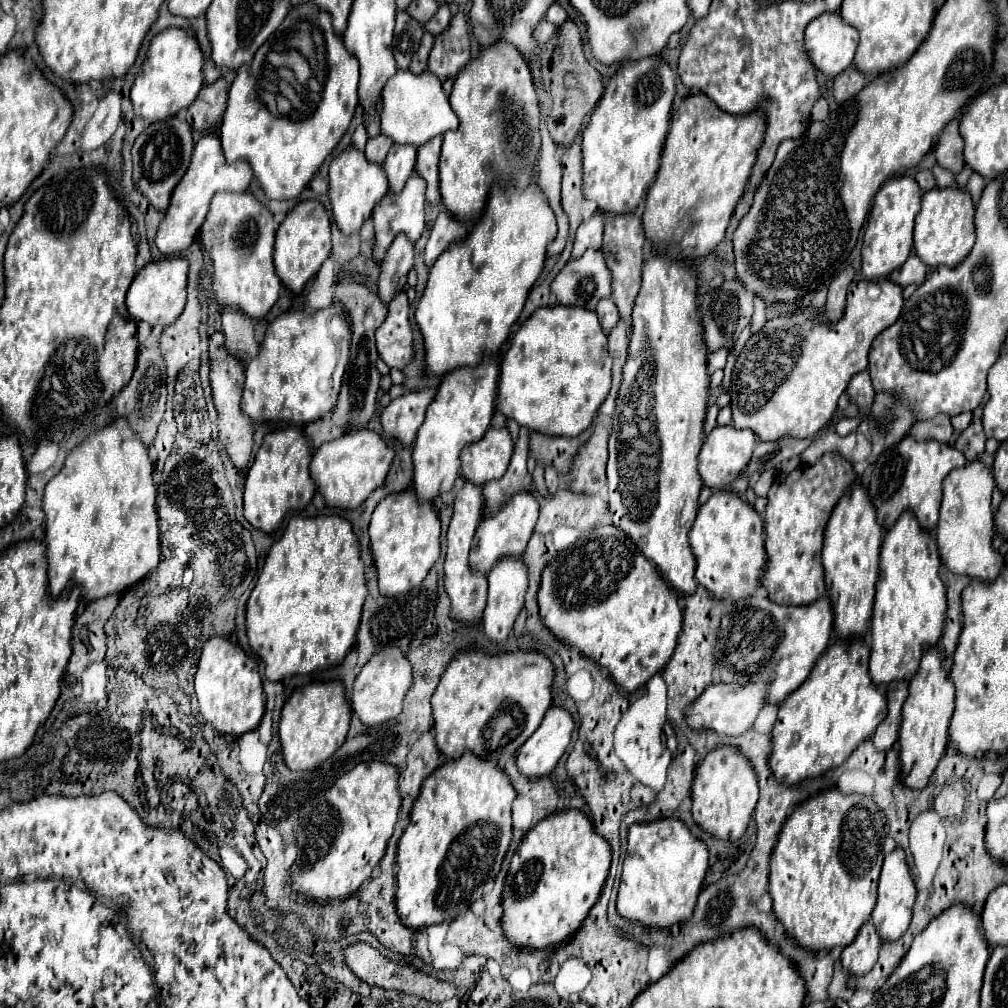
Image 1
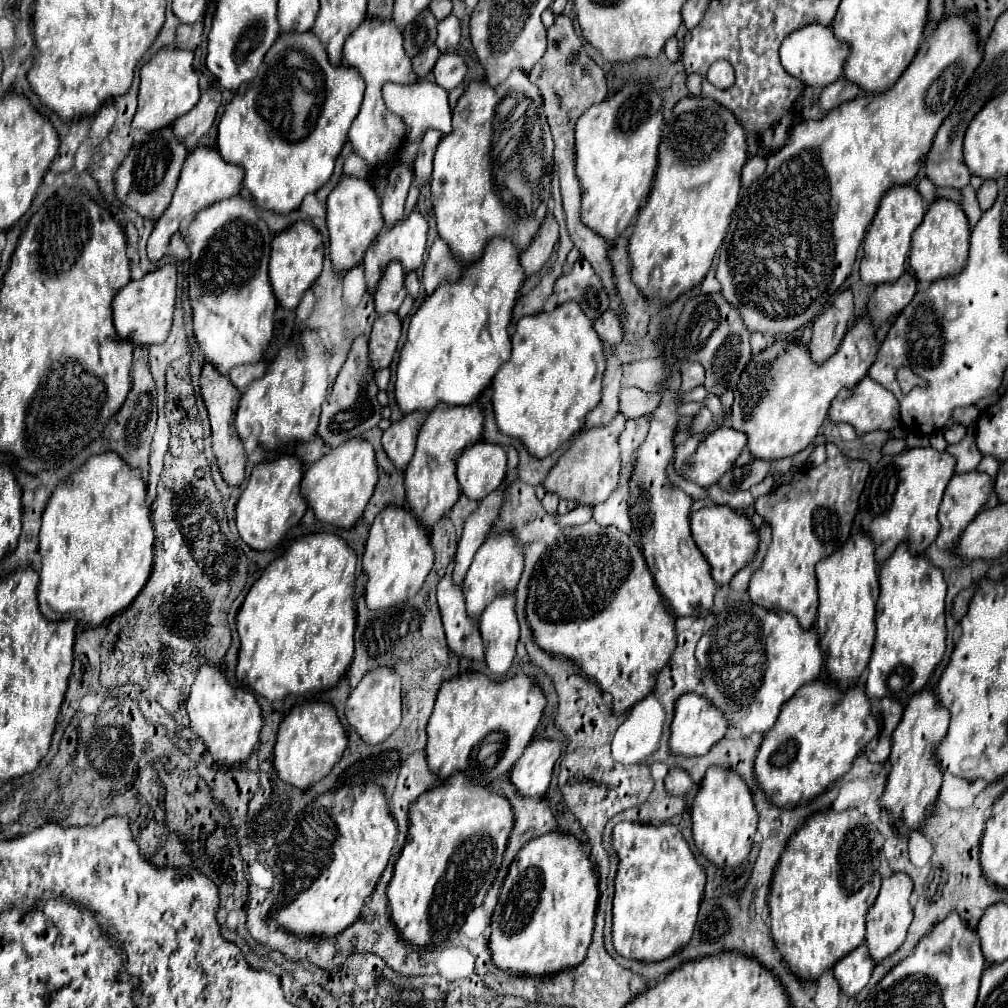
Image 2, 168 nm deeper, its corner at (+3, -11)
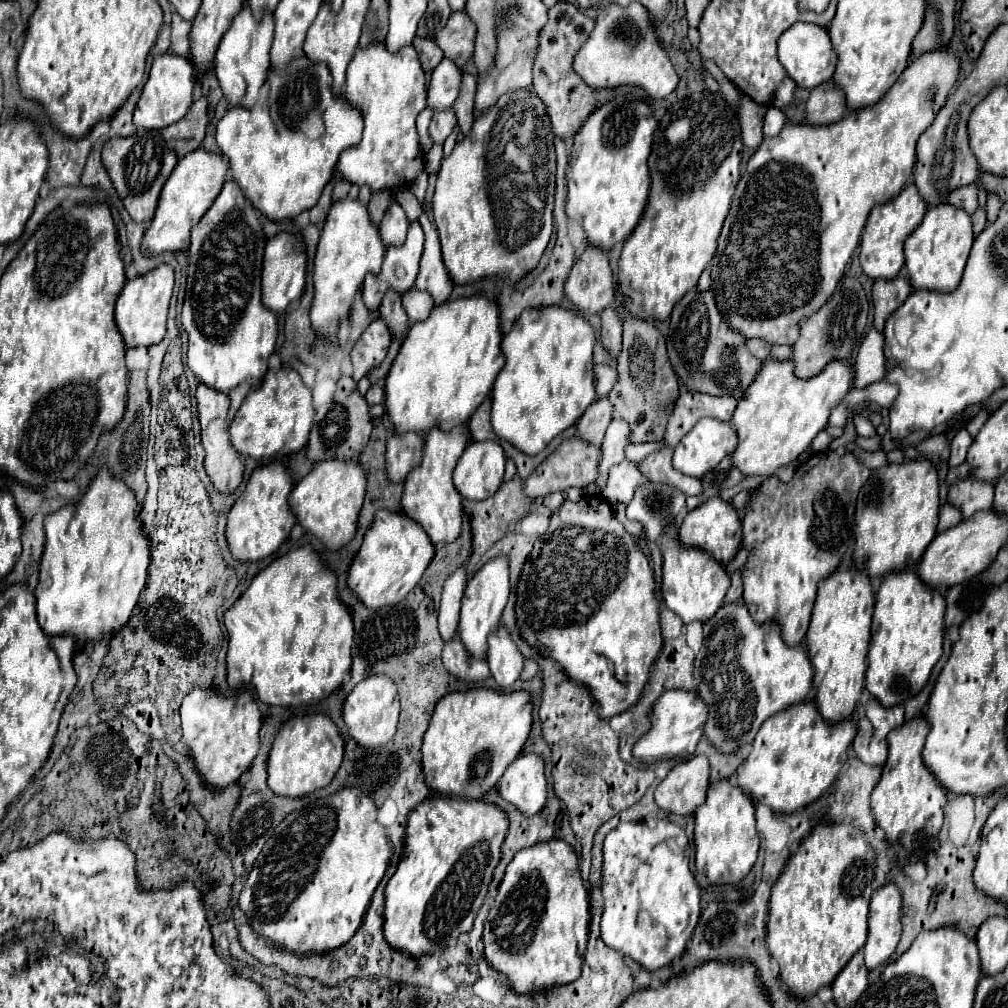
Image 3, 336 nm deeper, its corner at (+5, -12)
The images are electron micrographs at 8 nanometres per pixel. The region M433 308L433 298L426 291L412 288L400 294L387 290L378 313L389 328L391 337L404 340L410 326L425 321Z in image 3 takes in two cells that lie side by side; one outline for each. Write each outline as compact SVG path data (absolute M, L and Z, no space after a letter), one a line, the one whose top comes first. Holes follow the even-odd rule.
M416 288L409 289L402 294L402 304L411 325L418 321L425 321L434 308L431 295Z
M387 290L378 313L387 325L392 338L404 340L410 329L409 316L402 304L402 294Z

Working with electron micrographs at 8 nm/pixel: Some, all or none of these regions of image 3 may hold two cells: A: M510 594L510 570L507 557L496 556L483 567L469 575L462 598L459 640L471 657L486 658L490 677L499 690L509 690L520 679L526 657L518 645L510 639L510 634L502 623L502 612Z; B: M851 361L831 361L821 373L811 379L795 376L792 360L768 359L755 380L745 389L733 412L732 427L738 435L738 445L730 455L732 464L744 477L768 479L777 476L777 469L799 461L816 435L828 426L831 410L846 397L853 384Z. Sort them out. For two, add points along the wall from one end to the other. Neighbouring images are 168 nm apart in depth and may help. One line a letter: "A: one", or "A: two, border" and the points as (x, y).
A: two, border (501, 621), (487, 637), (486, 658)
B: one

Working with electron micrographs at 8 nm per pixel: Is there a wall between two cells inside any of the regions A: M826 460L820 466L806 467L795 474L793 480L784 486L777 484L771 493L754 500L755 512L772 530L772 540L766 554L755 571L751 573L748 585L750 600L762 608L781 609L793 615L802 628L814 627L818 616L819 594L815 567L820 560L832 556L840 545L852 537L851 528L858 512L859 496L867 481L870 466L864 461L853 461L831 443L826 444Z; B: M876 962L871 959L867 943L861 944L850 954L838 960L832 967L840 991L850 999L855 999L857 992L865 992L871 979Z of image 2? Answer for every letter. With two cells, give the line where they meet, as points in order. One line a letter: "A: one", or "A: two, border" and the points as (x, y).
A: one
B: one

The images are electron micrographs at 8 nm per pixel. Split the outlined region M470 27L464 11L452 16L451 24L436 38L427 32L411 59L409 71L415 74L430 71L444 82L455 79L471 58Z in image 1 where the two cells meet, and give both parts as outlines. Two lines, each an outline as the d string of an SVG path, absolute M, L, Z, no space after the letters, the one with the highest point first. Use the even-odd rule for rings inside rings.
M464 11L452 16L446 31L435 38L429 56L427 71L444 82L455 79L471 58L470 27Z
M427 32L422 38L422 42L411 59L409 71L415 74L424 73L427 71L429 56L432 46L435 43L435 37L432 33Z

